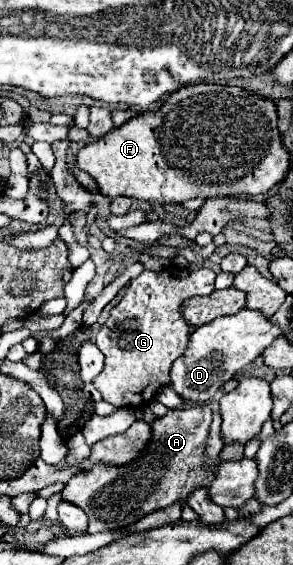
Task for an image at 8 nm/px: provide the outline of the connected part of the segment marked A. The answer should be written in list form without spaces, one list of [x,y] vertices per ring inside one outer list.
[[[207,404],[169,410],[167,416],[151,422],[151,440],[145,452],[137,460],[133,460],[133,464],[125,464],[125,466],[95,464],[89,472],[77,472],[77,476],[71,476],[71,480],[65,484],[63,500],[77,504],[89,514],[89,534],[123,528],[127,524],[141,520],[153,510],[169,508],[173,502],[187,498],[195,488],[209,486],[209,480],[217,474],[219,464],[205,468],[205,460],[207,460],[205,444],[209,438],[209,426],[211,426],[211,408]]]

